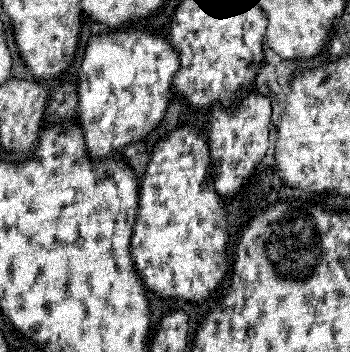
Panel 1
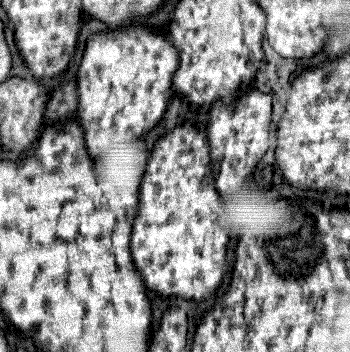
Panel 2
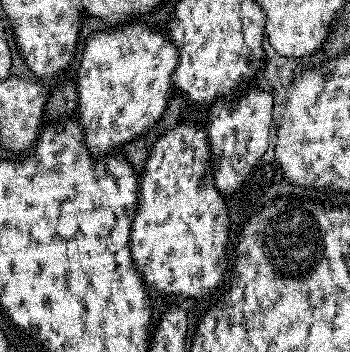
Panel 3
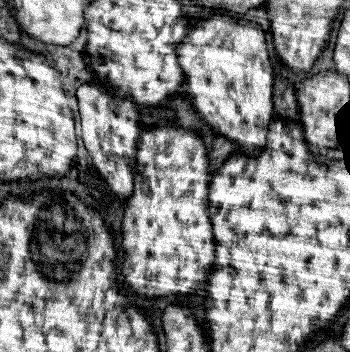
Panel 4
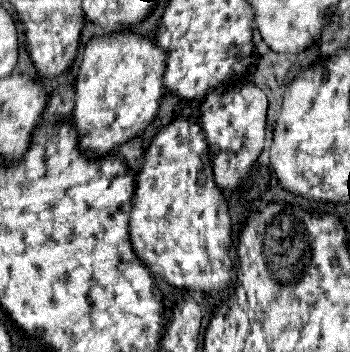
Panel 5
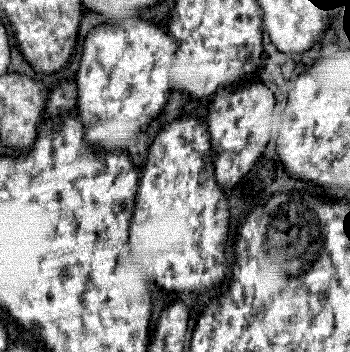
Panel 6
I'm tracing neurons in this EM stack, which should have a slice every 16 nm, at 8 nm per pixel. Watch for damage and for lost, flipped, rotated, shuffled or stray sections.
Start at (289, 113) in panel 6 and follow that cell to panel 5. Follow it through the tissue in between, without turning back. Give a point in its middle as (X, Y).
(320, 155)

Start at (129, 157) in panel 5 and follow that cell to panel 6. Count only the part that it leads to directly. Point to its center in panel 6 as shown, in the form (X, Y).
(137, 146)

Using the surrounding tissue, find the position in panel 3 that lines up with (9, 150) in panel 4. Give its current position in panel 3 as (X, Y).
(349, 162)

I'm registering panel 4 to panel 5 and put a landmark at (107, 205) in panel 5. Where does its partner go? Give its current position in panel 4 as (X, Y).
(231, 203)

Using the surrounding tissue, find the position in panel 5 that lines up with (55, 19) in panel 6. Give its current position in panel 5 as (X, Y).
(61, 21)

